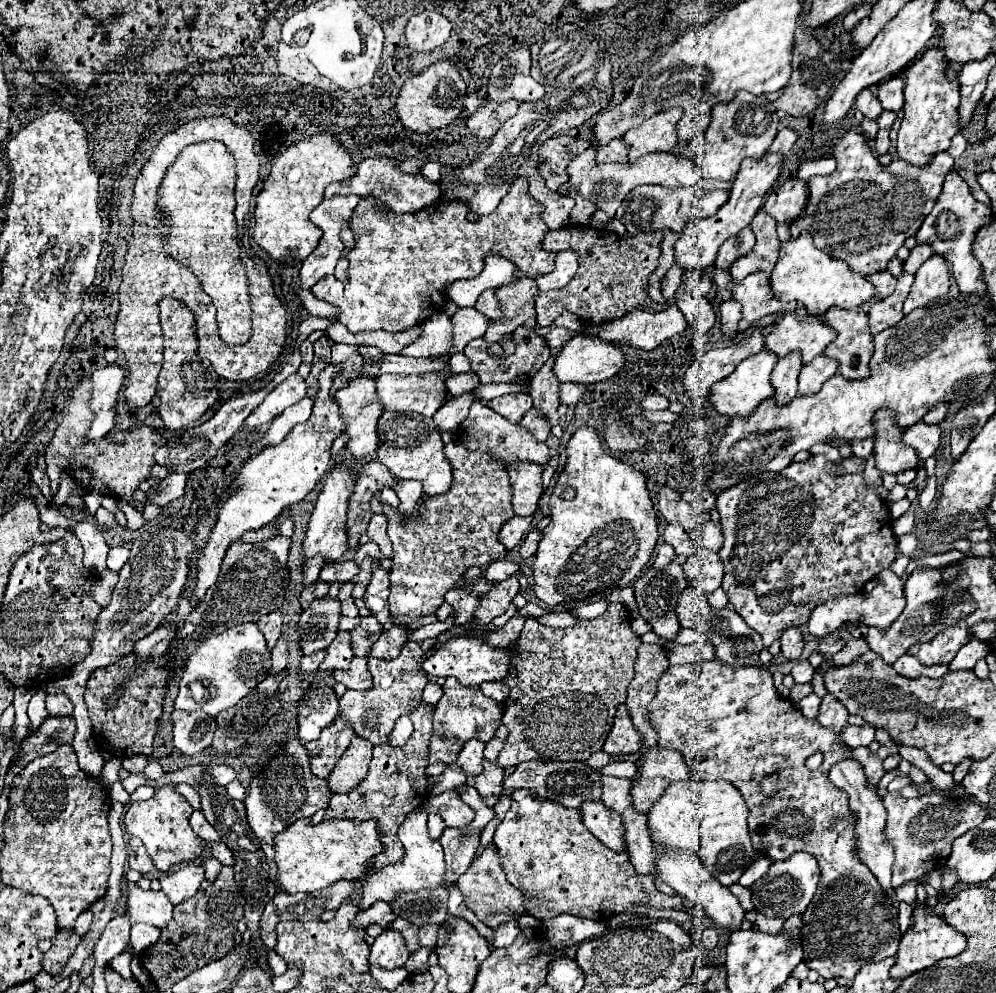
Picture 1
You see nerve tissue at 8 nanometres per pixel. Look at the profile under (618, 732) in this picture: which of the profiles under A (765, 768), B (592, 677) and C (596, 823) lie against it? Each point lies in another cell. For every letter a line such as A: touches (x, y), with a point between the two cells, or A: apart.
A: touches (634, 727)
B: touches (612, 725)
C: apart

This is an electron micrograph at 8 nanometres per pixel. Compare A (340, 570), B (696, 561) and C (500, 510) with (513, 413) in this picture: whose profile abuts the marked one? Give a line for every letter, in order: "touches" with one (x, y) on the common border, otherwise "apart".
A: apart
B: apart
C: apart

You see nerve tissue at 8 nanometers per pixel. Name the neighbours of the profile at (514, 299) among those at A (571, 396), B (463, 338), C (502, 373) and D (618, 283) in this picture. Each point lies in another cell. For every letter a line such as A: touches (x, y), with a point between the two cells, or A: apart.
A: apart
B: touches (487, 327)
C: touches (525, 327)
D: touches (535, 308)

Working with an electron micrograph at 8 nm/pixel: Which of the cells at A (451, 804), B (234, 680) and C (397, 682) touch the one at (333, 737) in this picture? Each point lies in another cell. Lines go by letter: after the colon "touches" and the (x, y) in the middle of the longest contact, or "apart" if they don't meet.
A: apart
B: apart
C: touches (348, 724)

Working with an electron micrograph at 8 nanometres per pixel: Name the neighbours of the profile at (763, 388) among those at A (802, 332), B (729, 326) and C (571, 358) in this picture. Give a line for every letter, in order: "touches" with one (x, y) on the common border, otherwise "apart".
A: touches (772, 351)
B: apart
C: apart

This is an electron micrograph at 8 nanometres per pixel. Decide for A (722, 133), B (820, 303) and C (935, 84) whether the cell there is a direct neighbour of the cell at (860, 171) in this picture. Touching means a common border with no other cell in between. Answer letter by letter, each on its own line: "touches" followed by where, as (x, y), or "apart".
A: apart
B: touches (828, 254)
C: touches (917, 165)

